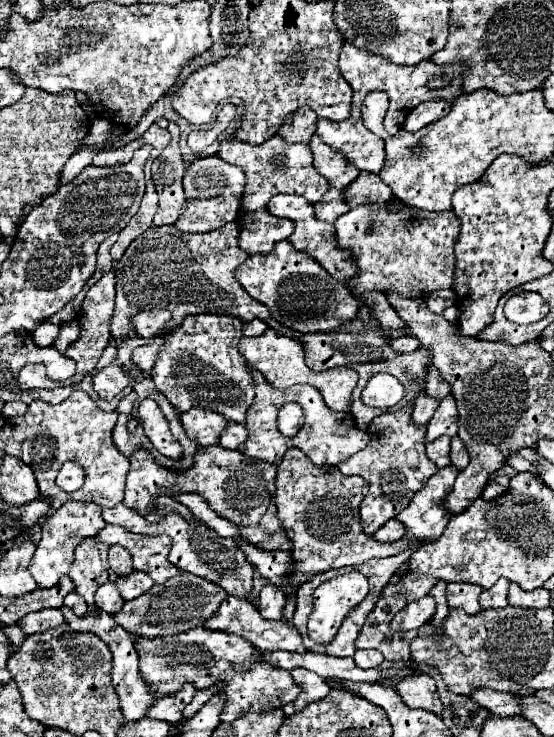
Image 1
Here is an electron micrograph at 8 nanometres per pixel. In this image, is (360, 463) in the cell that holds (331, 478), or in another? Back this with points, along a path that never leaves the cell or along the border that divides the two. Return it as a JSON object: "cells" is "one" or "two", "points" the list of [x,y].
{"cells":"two","points":[[338,466],[338,469],[344,475],[360,476],[368,482],[369,491],[362,503],[360,503],[359,514],[364,533],[374,536]]}

